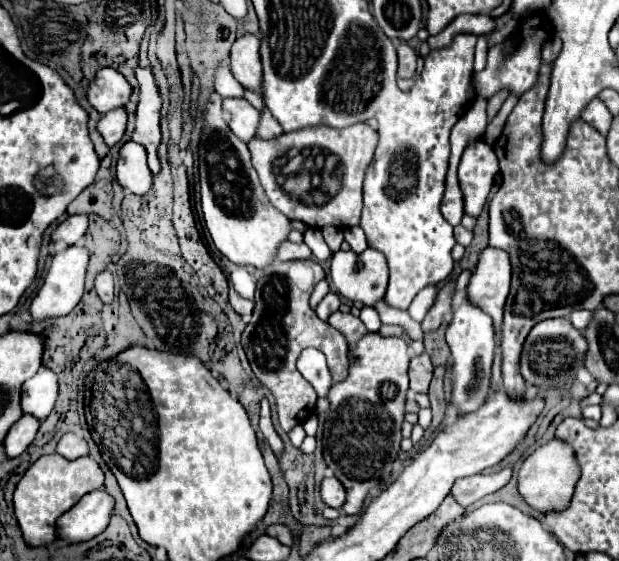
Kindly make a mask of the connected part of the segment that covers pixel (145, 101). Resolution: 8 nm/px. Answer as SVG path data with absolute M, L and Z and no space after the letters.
M137 68L135 72L137 80L139 80L139 88L141 88L141 96L139 96L139 104L137 104L137 124L135 124L135 132L133 132L133 142L139 142L147 148L149 154L149 168L153 174L161 172L161 162L157 156L157 148L161 144L161 106L163 106L163 98L159 92L159 86L151 74L151 70L147 68Z

